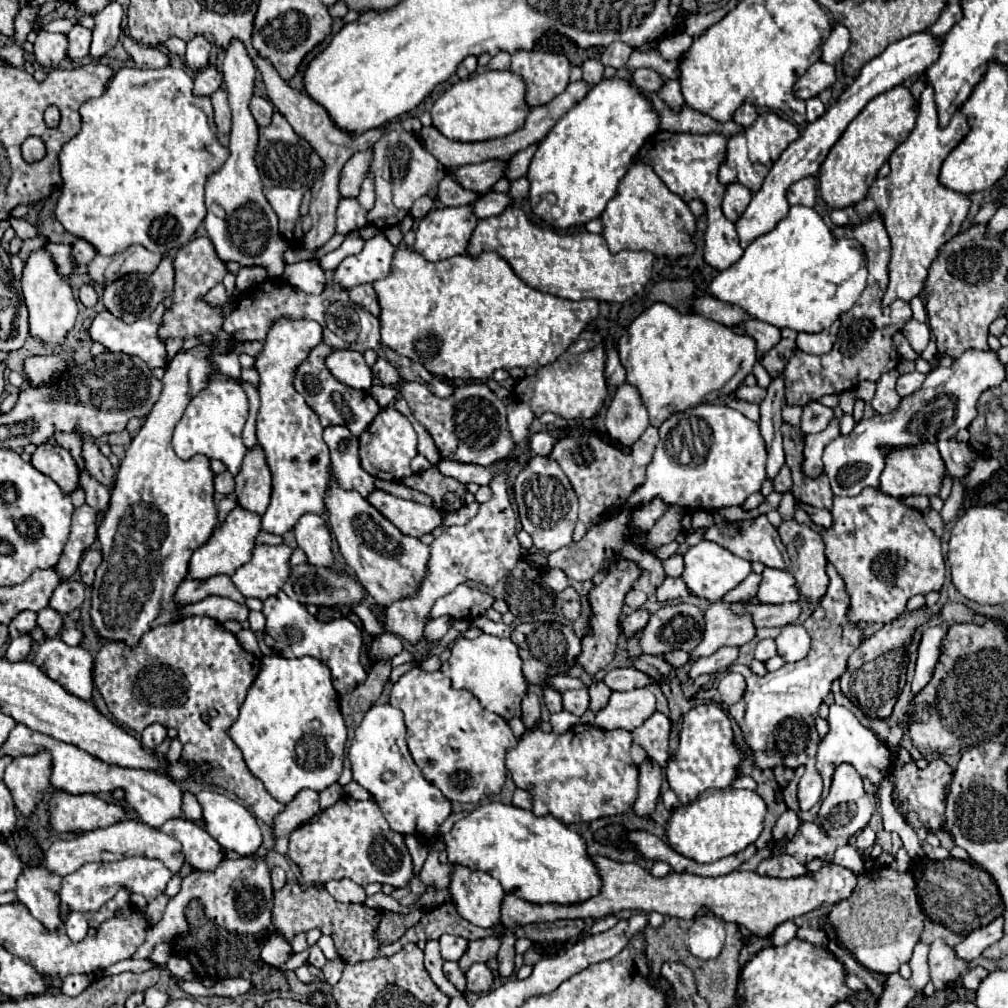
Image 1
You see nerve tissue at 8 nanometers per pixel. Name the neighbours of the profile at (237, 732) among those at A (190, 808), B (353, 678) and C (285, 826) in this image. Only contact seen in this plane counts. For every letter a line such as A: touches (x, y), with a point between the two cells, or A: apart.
A: apart
B: touches (317, 660)
C: touches (300, 790)

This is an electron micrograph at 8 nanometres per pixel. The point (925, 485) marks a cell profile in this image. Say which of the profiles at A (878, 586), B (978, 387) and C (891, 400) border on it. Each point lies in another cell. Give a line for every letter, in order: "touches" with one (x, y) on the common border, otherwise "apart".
A: touches (888, 494)
B: touches (896, 448)
C: apart

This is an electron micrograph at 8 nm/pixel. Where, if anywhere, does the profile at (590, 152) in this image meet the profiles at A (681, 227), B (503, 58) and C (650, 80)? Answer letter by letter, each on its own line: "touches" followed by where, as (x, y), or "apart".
A: touches (617, 189)
B: apart
C: touches (634, 85)

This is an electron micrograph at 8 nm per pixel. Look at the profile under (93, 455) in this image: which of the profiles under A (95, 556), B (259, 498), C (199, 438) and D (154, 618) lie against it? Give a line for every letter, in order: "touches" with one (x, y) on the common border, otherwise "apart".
A: apart
B: apart
C: apart
D: touches (114, 480)

